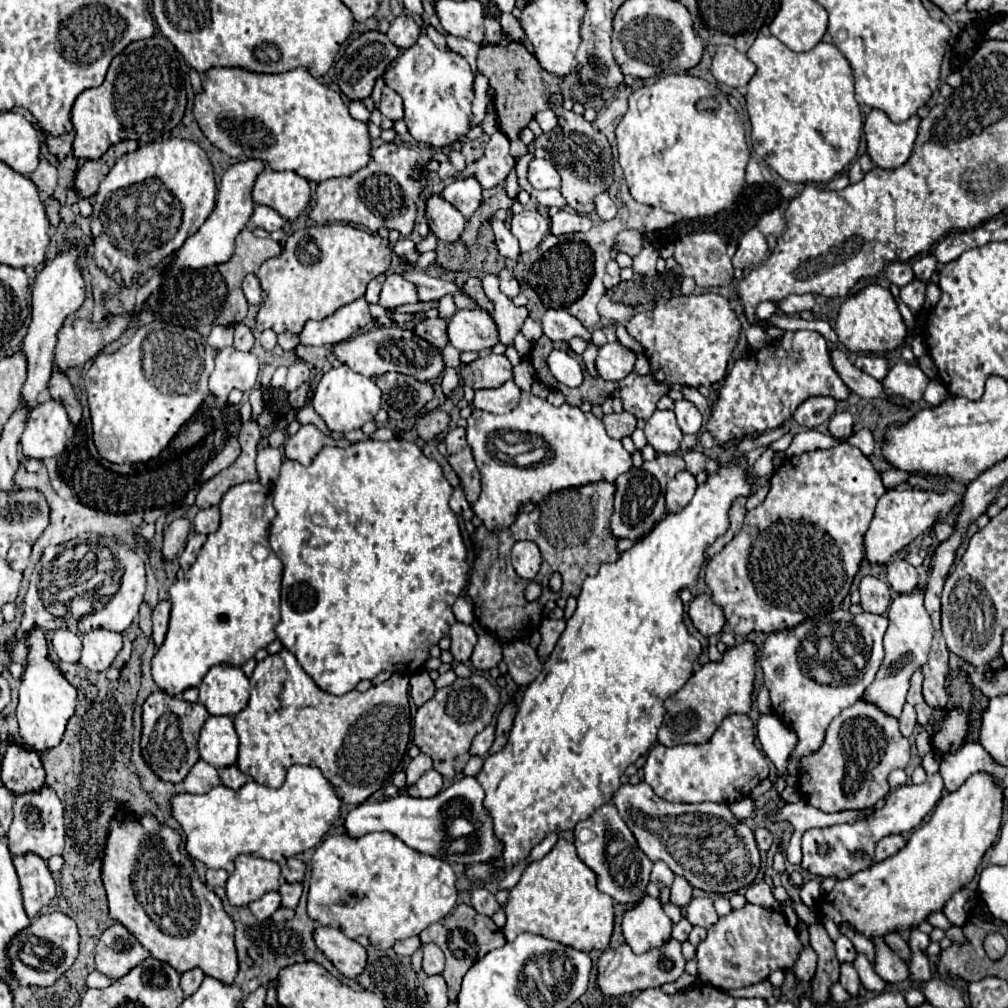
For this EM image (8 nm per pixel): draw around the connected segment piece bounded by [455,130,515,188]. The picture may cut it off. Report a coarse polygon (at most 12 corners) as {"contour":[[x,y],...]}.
{"contour":[[499,130],[485,156],[457,172],[473,176],[483,188],[503,186],[515,160],[509,140]]}

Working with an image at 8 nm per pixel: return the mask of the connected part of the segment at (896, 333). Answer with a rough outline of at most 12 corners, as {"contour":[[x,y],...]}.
{"contour":[[879,284],[841,304],[835,332],[847,350],[895,350],[907,336]]}

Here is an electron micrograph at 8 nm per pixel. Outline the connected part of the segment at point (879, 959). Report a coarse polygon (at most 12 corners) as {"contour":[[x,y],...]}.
{"contour":[[883,938],[875,946],[875,972],[885,982],[909,980],[909,964]]}

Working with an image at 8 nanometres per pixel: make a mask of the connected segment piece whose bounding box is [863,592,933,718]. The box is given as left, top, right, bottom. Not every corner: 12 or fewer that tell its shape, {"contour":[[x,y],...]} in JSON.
{"contour":[[923,594],[889,606],[885,660],[863,700],[899,718],[933,628]]}

